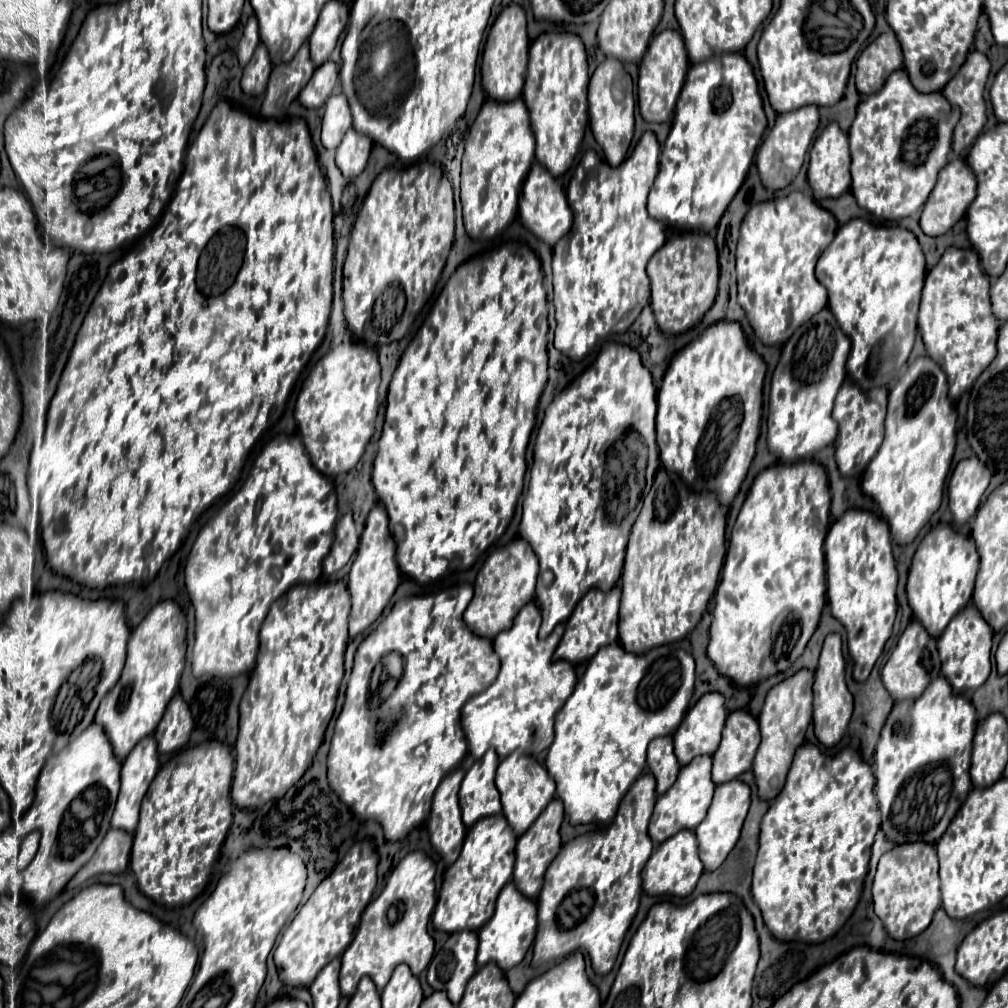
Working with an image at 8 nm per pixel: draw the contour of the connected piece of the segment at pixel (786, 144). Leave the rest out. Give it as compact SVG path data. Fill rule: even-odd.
M814 106L800 108L798 112L786 112L776 118L774 128L770 130L768 138L762 142L762 146L758 148L758 154L756 154L756 168L758 168L764 188L774 190L774 192L782 190L798 176L798 172L804 164L804 156L818 130L818 124L820 124L820 114L818 114L818 108L814 108Z

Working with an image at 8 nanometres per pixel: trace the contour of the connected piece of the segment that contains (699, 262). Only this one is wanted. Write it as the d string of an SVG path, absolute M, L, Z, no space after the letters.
M686 232L672 236L648 262L648 276L652 282L650 306L658 328L664 334L682 334L696 326L714 304L718 274L718 252L710 234Z

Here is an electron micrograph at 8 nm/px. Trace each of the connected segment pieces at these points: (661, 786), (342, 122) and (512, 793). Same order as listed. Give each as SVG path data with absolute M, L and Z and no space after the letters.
M662 736L662 738L656 738L650 742L648 766L656 778L656 792L664 794L674 784L674 780L678 778L678 772L680 772L680 764L674 756L674 746L672 746L670 736Z
M344 94L330 96L322 116L322 146L328 150L338 148L342 136L348 132L350 126L352 126L352 114L346 96Z
M522 750L512 752L508 758L500 762L496 772L496 788L502 796L502 812L516 836L522 836L532 826L532 822L540 816L540 812L548 806L556 792L556 784L552 776L546 772L546 768Z

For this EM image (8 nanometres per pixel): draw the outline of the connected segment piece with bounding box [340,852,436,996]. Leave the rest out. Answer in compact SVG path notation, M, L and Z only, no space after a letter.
M410 852L392 870L382 894L372 900L362 912L358 932L342 956L340 988L344 996L352 996L362 976L370 976L378 988L384 990L394 968L408 964L414 976L418 976L432 960L434 940L428 934L428 922L436 906L436 864L426 858L424 852Z

